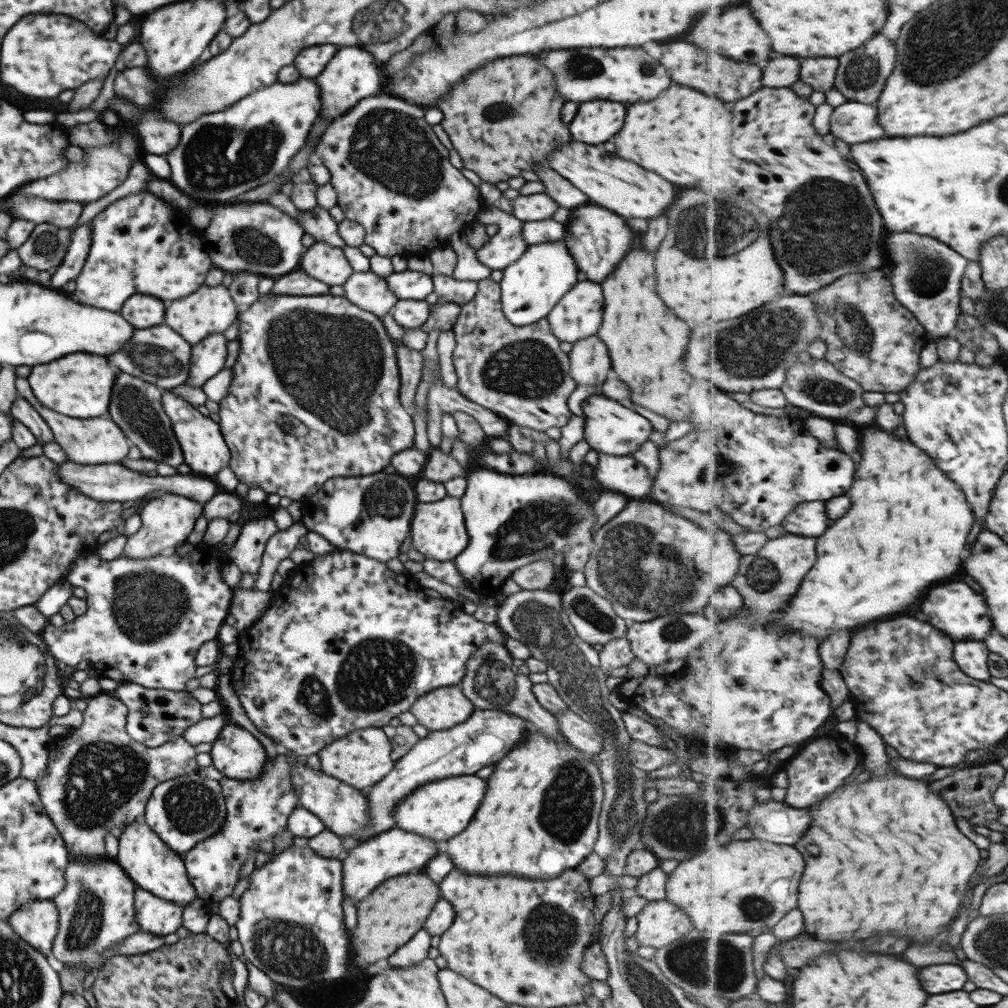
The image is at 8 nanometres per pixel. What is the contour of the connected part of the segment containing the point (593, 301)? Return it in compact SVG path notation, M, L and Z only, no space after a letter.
M578 281L548 313L552 334L559 342L574 344L596 335L602 324L604 298L598 284Z

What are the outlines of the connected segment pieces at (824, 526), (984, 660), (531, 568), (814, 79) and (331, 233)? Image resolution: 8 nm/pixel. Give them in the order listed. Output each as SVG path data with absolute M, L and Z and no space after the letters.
M827 501L804 502L800 504L786 520L784 526L788 532L800 536L820 538L826 534L833 521L828 514Z
M958 641L955 650L956 662L971 678L990 681L990 648L986 642Z
M552 559L532 561L515 570L510 578L524 590L544 590L552 584L556 567Z
M812 58L804 62L804 82L816 91L828 92L835 88L840 70L838 58Z
M316 206L312 211L301 211L298 222L305 234L314 237L317 242L344 248L345 243L339 236L337 223L324 208Z

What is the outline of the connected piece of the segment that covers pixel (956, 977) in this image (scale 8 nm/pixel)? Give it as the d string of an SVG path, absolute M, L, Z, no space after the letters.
M936 964L928 966L920 972L920 978L924 980L924 988L932 994L946 994L946 992L956 992L964 990L966 982L970 979L964 966L958 964Z

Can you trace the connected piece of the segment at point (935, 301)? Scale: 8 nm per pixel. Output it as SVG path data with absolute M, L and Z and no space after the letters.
M891 232L884 249L891 262L891 280L900 303L915 312L932 339L955 336L963 313L963 279L971 260L942 240L912 232Z

